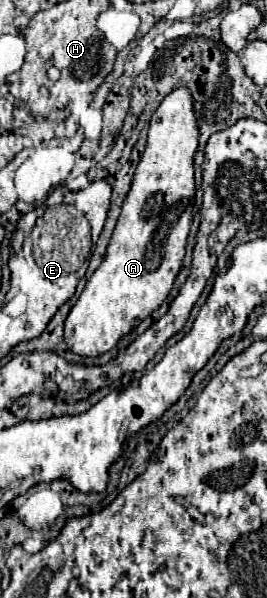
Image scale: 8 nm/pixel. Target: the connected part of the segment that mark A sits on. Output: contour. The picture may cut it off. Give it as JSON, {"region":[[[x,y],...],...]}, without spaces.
{"region":[[[179,87],[151,115],[147,145],[121,205],[107,253],[65,319],[63,339],[73,353],[99,357],[111,351],[123,335],[157,311],[169,295],[183,265],[193,215],[193,155],[197,139],[199,129],[189,91]]]}

